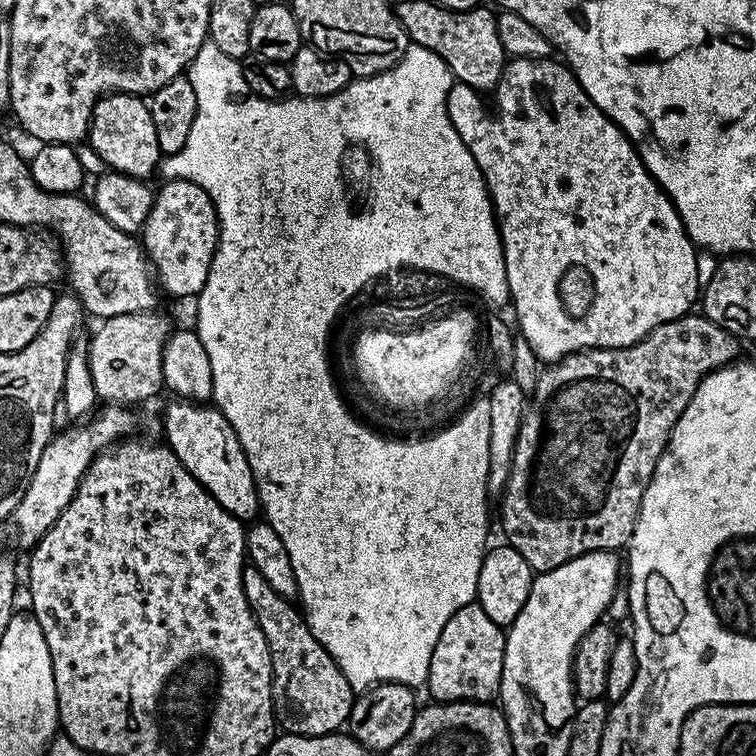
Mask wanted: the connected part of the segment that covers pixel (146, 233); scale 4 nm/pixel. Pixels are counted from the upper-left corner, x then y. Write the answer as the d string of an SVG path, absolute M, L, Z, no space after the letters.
M168 180L155 193L152 209L142 229L142 247L154 273L154 280L161 289L172 296L199 296L202 286L206 286L206 274L210 274L210 262L216 253L216 243L220 237L220 223L212 205L212 199L189 180Z

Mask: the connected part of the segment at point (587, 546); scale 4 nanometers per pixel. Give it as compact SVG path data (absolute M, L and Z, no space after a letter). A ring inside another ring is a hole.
M689 314L674 318L670 322L662 322L662 326L650 330L646 338L625 348L589 348L586 352L571 352L569 356L549 363L541 371L536 388L530 393L530 403L524 409L522 426L518 430L518 442L512 455L510 478L499 497L500 524L504 527L503 539L511 548L518 550L522 558L526 558L533 573L549 572L554 570L554 566L562 566L562 562L570 562L582 554L610 552L623 549L627 545L638 522L642 494L646 494L646 486L650 486L650 478L658 466L658 458L662 458L674 426L678 418L682 418L682 410L686 410L690 398L694 398L698 386L710 373L718 371L719 368L727 368L729 364L741 359L740 348L742 341L734 334L722 330L722 326L710 322L710 318L703 314Z

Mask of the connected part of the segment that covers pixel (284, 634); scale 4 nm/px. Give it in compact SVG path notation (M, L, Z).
M251 566L245 567L242 574L242 590L270 650L275 723L279 727L281 724L285 733L294 736L331 736L339 733L347 725L354 693L332 655L324 649L322 642L318 642L318 638L314 638L308 623L304 621L301 609L289 597L278 594L278 590L274 590L274 586L270 586L270 582L266 582L266 578L262 578L262 574L258 574L258 570Z

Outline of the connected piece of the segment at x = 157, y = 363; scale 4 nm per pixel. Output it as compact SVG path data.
M153 310L151 312L135 312L134 314L118 314L114 318L103 321L93 336L90 336L88 343L88 357L90 358L90 378L94 378L94 390L97 397L101 401L109 404L123 404L125 406L137 406L143 400L152 400L164 388L164 379L162 378L162 354L164 353L164 343L168 341L170 335L170 327L168 328L168 320L164 316L159 316L159 311Z

